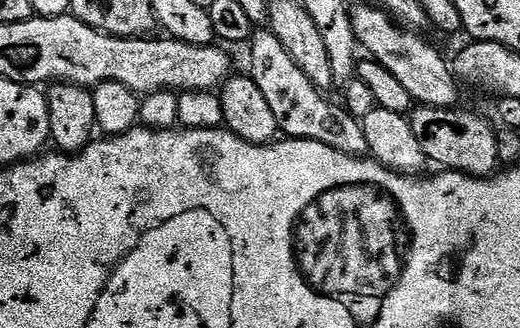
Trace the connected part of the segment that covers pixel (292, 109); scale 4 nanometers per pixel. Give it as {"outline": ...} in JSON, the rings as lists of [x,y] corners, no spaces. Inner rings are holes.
{"outline":[[[262,28],[253,35],[249,43],[250,70],[249,77],[254,79],[256,88],[268,100],[268,105],[276,116],[279,131],[286,138],[299,138],[312,140],[320,144],[328,144],[328,148],[336,148],[336,152],[353,154],[355,156],[369,155],[368,140],[364,140],[364,128],[359,119],[353,118],[346,111],[345,105],[333,106],[326,99],[327,95],[319,90],[300,67],[292,56],[288,56],[284,44],[276,40],[276,36],[268,28]]]}

